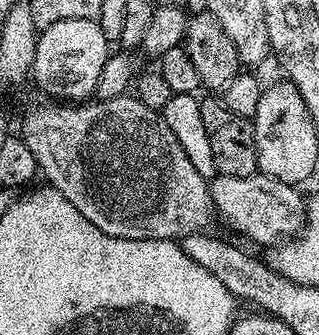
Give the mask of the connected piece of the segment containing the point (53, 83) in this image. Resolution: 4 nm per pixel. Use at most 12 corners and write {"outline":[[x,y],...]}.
{"outline":[[98,20],[42,30],[33,81],[63,103],[95,93],[109,56]]}

